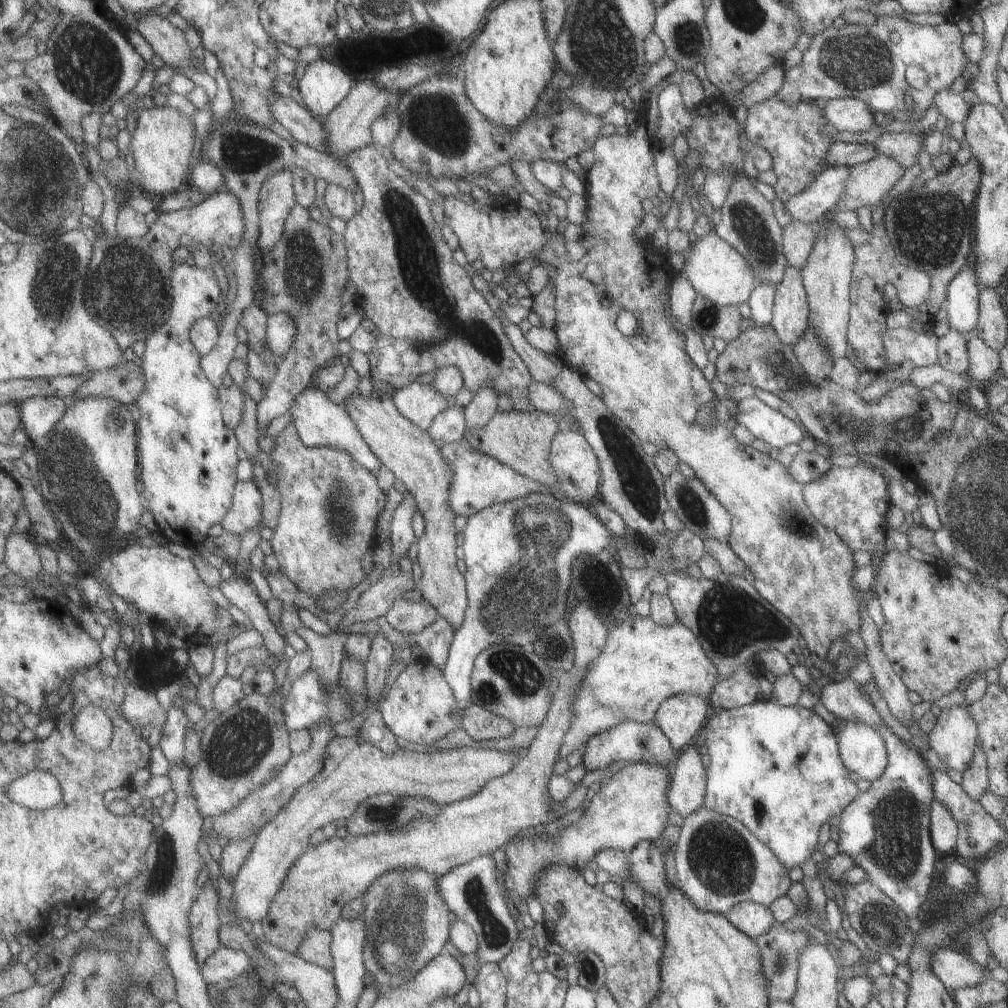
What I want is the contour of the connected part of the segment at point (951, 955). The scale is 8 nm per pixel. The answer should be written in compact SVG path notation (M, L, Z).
M942 947L936 949L931 956L931 971L942 981L950 991L957 988L977 985L988 975L988 969L975 963L957 947Z

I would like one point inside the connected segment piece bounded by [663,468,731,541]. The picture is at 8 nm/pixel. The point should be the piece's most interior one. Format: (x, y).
(699, 510)

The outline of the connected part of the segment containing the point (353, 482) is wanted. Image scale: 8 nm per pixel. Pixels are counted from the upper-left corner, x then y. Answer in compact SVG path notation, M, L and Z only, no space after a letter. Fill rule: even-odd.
M291 422L278 436L276 436L276 444L271 455L273 457L273 463L277 464L281 471L281 479L276 486L278 490L280 490L283 498L281 502L281 515L279 516L278 522L273 524L275 535L271 540L275 556L279 559L281 572L288 576L300 590L314 598L314 600L317 600L318 597L326 593L331 593L334 589L350 589L352 592L352 588L362 582L364 577L368 574L363 565L364 557L371 550L376 550L380 545L378 530L382 530L382 512L384 512L384 508L386 508L386 504L388 504L388 492L385 493L385 491L382 490L382 486L380 486L380 482L378 482L378 474L362 466L362 463L358 462L357 458L354 458L354 455L350 454L350 451L336 447L306 446L294 422Z

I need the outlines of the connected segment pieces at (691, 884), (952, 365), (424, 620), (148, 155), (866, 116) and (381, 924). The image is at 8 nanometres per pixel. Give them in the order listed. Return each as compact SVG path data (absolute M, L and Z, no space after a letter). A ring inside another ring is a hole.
M700 807L695 813L689 814L680 828L680 837L676 842L676 887L700 909L724 915L735 904L742 901L752 901L764 906L769 906L781 896L787 894L794 884L790 880L787 866L769 849L758 840L741 822L728 815L720 814L715 810Z
M952 328L950 332L939 337L937 363L942 368L965 376L969 367L969 356L967 355L969 335Z
M416 596L396 600L394 608L387 614L390 624L405 634L420 634L439 618L440 611L428 599Z
M152 104L147 109L143 109L137 120L137 129L131 140L130 150L136 158L137 167L143 174L142 188L146 190L143 194L147 197L164 196L178 192L188 180L192 173L190 162L194 158L194 148L196 148L196 122L194 115L188 115L180 110L176 110L169 105L155 106Z
M842 97L829 100L821 108L826 117L828 130L848 130L850 133L865 133L875 125L875 113L863 100Z
M401 868L383 874L362 896L365 904L365 921L369 932L365 948L365 961L369 972L382 986L382 991L401 987L414 978L430 961L446 950L452 938L451 906L441 893L439 881L442 875L422 869Z

